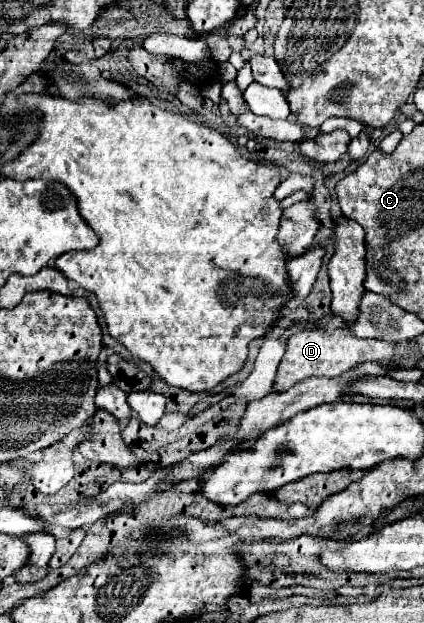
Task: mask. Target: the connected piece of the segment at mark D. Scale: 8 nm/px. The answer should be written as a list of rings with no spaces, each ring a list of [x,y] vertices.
[[[337,328],[333,332],[301,330],[301,332],[295,332],[293,336],[289,336],[289,340],[287,340],[287,352],[277,370],[275,390],[277,392],[287,390],[309,376],[337,378],[361,362],[387,360],[387,358],[393,358],[395,354],[397,354],[397,344],[377,340],[377,338],[357,338],[357,336],[349,334],[347,328]]]

